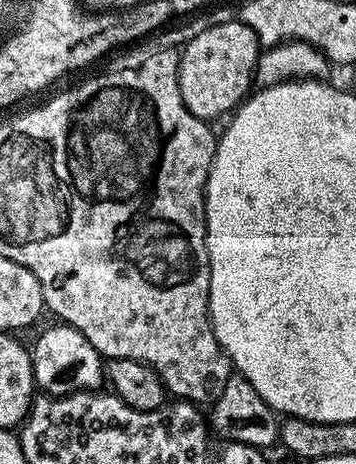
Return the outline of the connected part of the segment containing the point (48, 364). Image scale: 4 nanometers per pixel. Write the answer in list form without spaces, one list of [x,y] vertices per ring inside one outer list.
[[[54,322],[51,328],[46,328],[38,337],[35,338],[34,344],[30,348],[30,361],[32,362],[32,374],[34,383],[45,395],[48,396],[67,396],[73,392],[93,392],[101,389],[104,384],[104,357],[76,330],[71,324]]]

